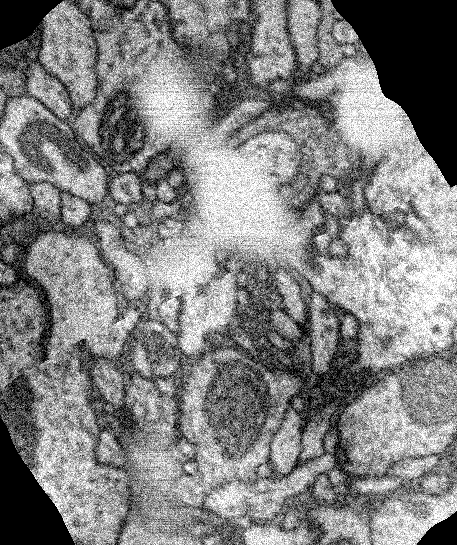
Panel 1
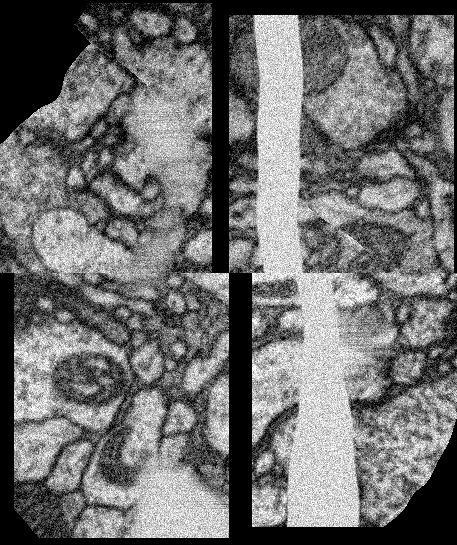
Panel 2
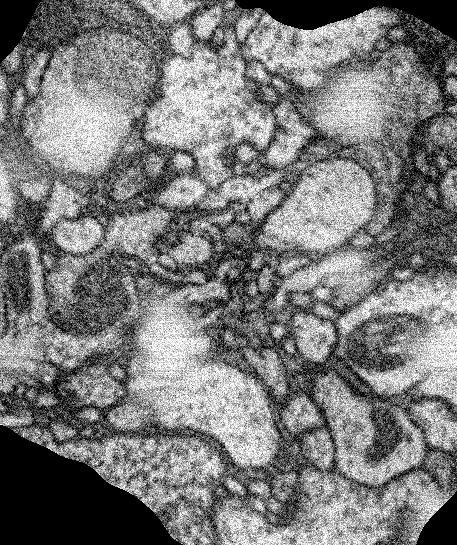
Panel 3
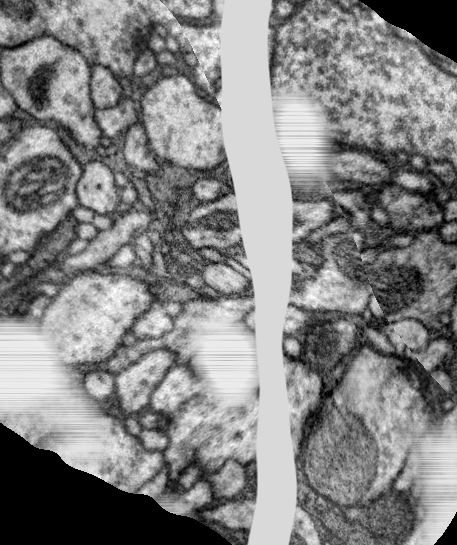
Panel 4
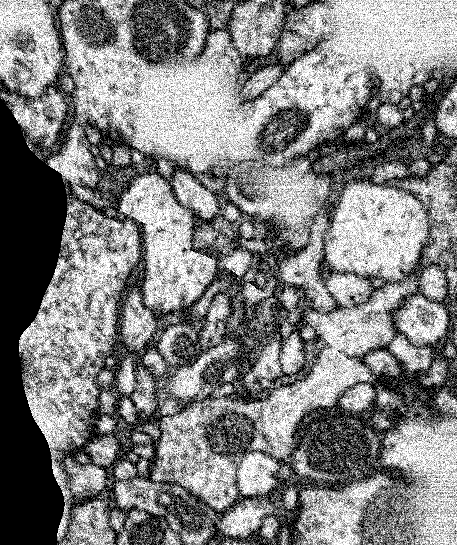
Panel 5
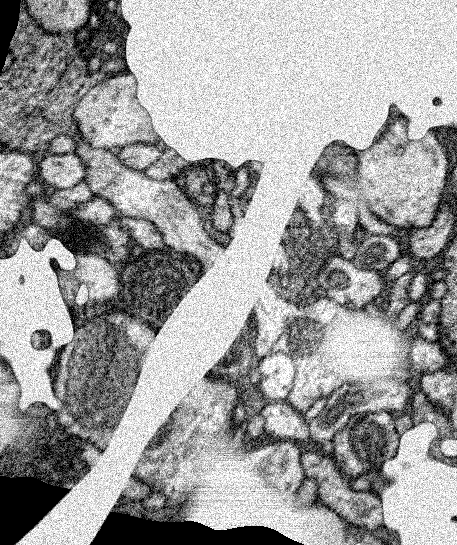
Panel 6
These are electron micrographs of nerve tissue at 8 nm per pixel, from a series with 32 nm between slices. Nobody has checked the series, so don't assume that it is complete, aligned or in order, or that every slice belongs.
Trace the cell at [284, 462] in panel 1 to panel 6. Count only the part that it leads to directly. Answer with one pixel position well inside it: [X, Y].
[277, 374]

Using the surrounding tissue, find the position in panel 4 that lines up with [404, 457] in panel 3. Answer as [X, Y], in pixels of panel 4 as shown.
[21, 59]

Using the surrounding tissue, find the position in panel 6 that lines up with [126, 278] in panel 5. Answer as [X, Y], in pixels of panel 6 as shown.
[456, 209]

